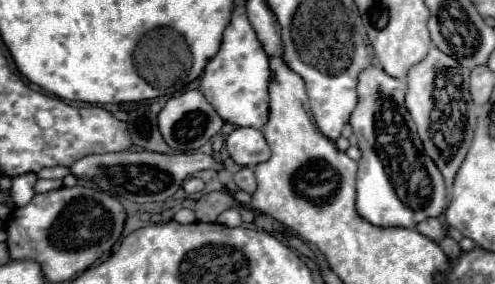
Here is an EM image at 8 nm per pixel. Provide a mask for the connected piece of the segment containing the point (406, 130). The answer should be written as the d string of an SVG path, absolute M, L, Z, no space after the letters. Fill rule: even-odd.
M378 65L366 67L358 75L358 105L350 117L352 131L358 139L358 147L362 151L362 157L358 161L358 175L356 175L356 211L362 219L376 227L406 227L414 229L418 223L438 217L446 207L446 187L440 171L430 161L428 169L428 157L424 155L416 125L404 105L406 95L406 81L392 79L382 71Z

